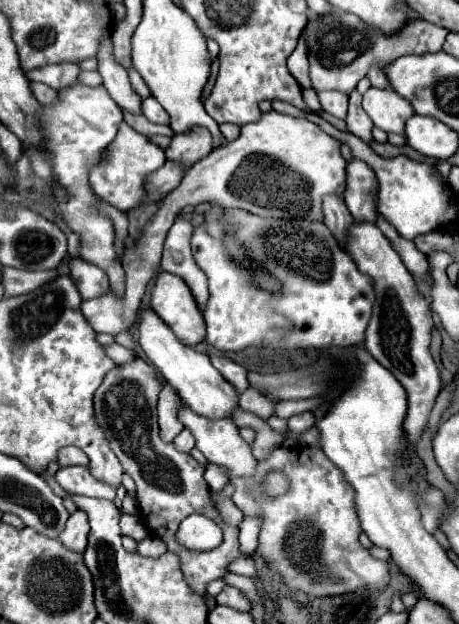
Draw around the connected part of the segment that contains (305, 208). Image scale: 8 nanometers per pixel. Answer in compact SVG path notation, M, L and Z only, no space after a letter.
M278 111L264 113L260 121L244 125L236 141L214 149L208 157L200 159L186 171L180 187L166 195L158 213L154 213L152 219L144 225L136 245L132 249L124 249L124 293L116 295L112 289L108 289L100 297L82 301L82 313L96 333L118 335L130 331L136 325L146 285L160 267L166 233L184 205L214 201L220 207L244 209L260 217L310 217L312 221L322 221L322 195L332 191L342 195L344 187L346 159L340 155L340 141L324 133L308 119L284 115Z

